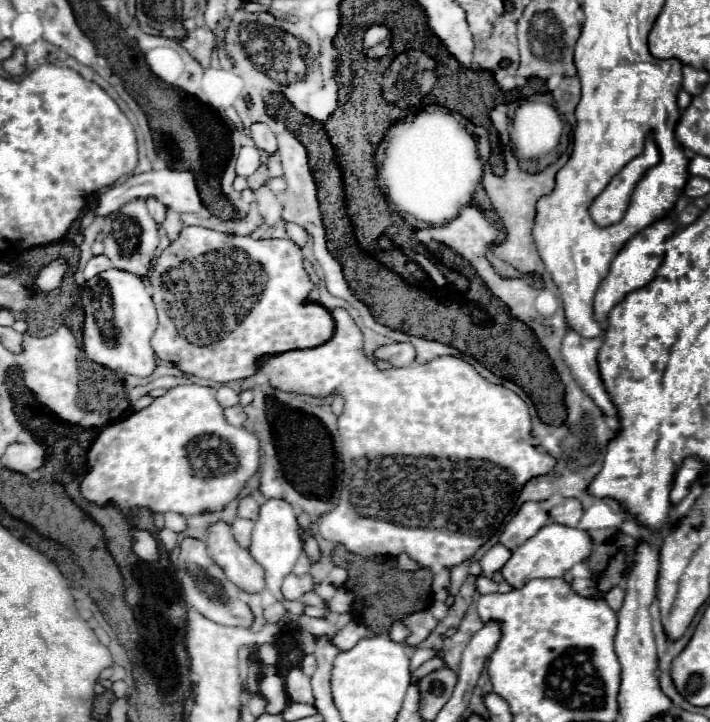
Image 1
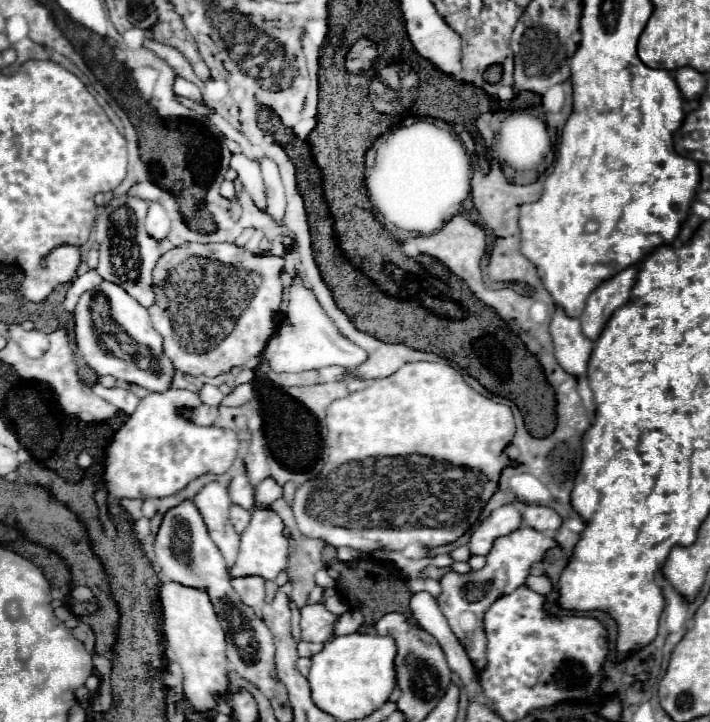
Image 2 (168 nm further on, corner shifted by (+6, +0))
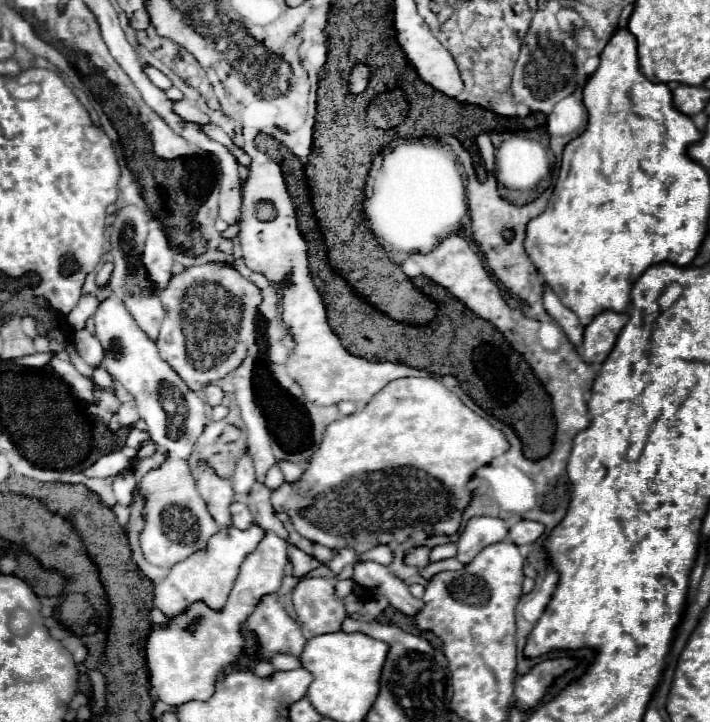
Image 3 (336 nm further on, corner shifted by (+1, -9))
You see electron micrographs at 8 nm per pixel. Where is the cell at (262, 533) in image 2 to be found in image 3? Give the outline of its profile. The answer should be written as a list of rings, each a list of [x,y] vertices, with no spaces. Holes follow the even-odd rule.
[[[265,532],[257,548],[243,560],[227,606],[221,614],[207,610],[203,604],[193,604],[189,606],[187,614],[169,622],[167,628],[153,626],[151,636],[147,638],[147,666],[151,670],[153,698],[163,700],[171,706],[181,706],[193,700],[211,700],[215,692],[215,678],[227,664],[235,662],[241,656],[243,636],[239,624],[247,620],[247,614],[251,614],[255,602],[259,602],[261,596],[275,594],[283,582],[287,566],[285,550],[285,542],[275,532]],[[195,618],[199,618],[195,632],[187,632],[187,624]]]

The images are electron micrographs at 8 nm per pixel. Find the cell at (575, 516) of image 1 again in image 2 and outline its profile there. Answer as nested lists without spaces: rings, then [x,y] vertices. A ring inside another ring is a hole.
[[[526,505],[522,509],[522,523],[526,527],[532,527],[540,533],[554,533],[562,519],[556,511],[552,511],[550,507],[542,507],[542,505]]]

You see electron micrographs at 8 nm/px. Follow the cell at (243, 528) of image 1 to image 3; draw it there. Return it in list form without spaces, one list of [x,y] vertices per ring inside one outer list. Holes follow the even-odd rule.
[[[233,502],[231,504],[231,516],[233,516],[233,526],[239,528],[239,530],[247,530],[249,526],[255,524],[255,518],[253,518],[251,510],[243,502]]]

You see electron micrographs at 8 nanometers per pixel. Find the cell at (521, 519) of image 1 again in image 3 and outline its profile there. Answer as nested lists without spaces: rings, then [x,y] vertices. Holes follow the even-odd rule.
[[[471,518],[457,542],[457,560],[463,564],[471,564],[483,548],[503,542],[507,534],[509,524],[501,518]]]

